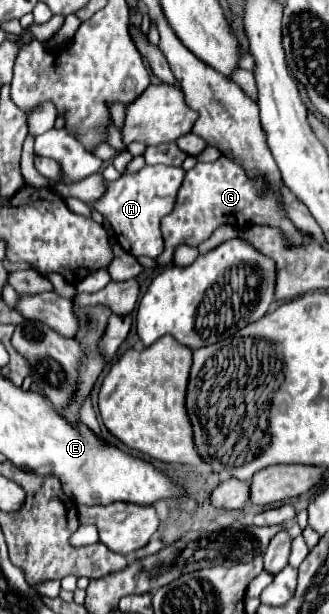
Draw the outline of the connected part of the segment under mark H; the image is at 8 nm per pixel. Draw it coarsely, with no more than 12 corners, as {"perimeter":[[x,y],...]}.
{"perimeter":[[144,166],[94,202],[128,254],[158,258],[182,168]]}

